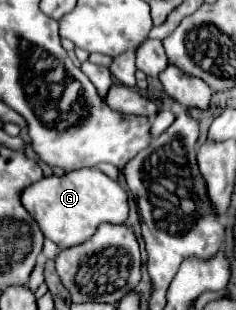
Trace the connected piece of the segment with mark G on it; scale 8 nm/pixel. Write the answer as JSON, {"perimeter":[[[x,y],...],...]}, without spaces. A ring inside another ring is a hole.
{"perimeter":[[[75,169],[61,177],[43,177],[21,191],[21,203],[39,223],[47,239],[63,247],[87,241],[99,223],[123,223],[127,219],[127,193],[99,169]]]}

